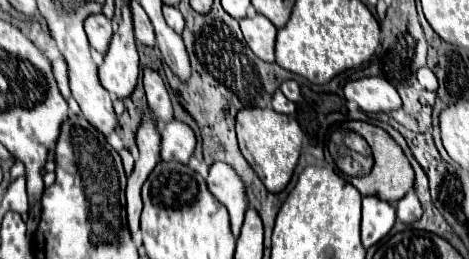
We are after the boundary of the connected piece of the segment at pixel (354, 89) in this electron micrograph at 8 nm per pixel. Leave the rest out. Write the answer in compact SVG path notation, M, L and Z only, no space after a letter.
M364 77L344 85L344 95L364 113L390 113L402 107L398 91L382 77Z

